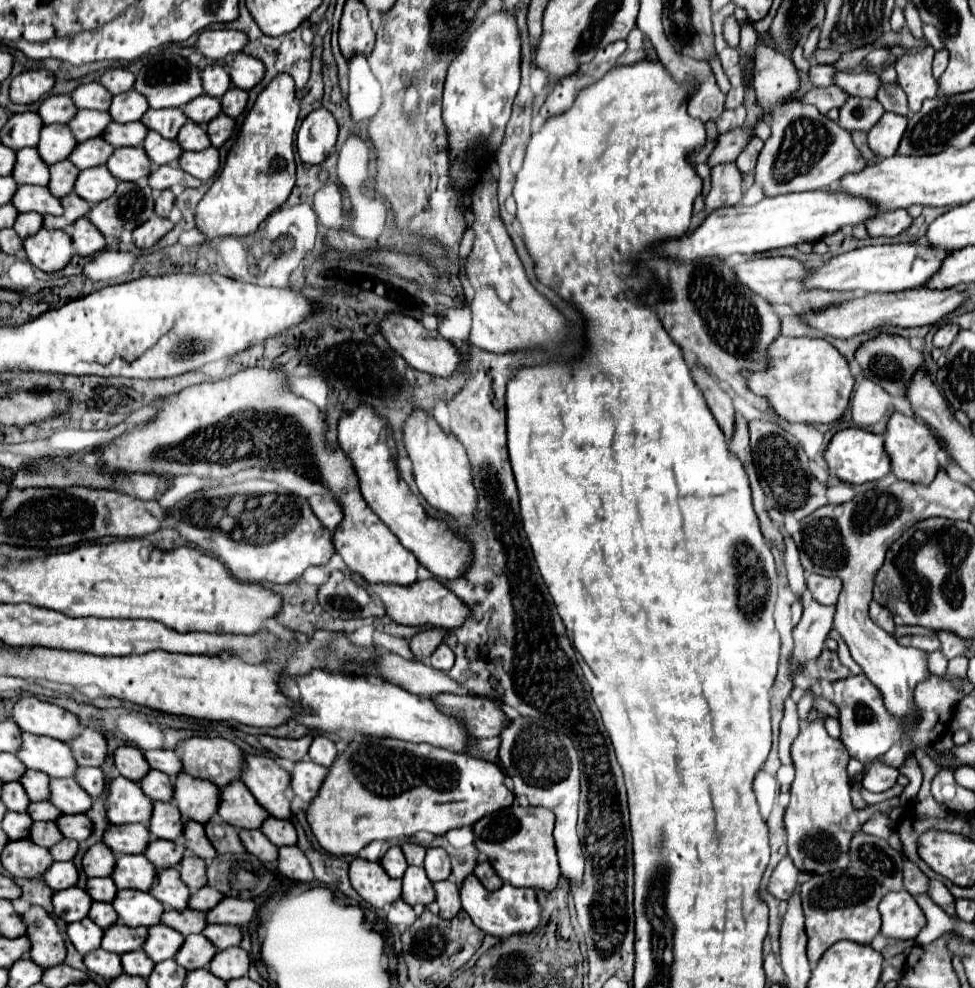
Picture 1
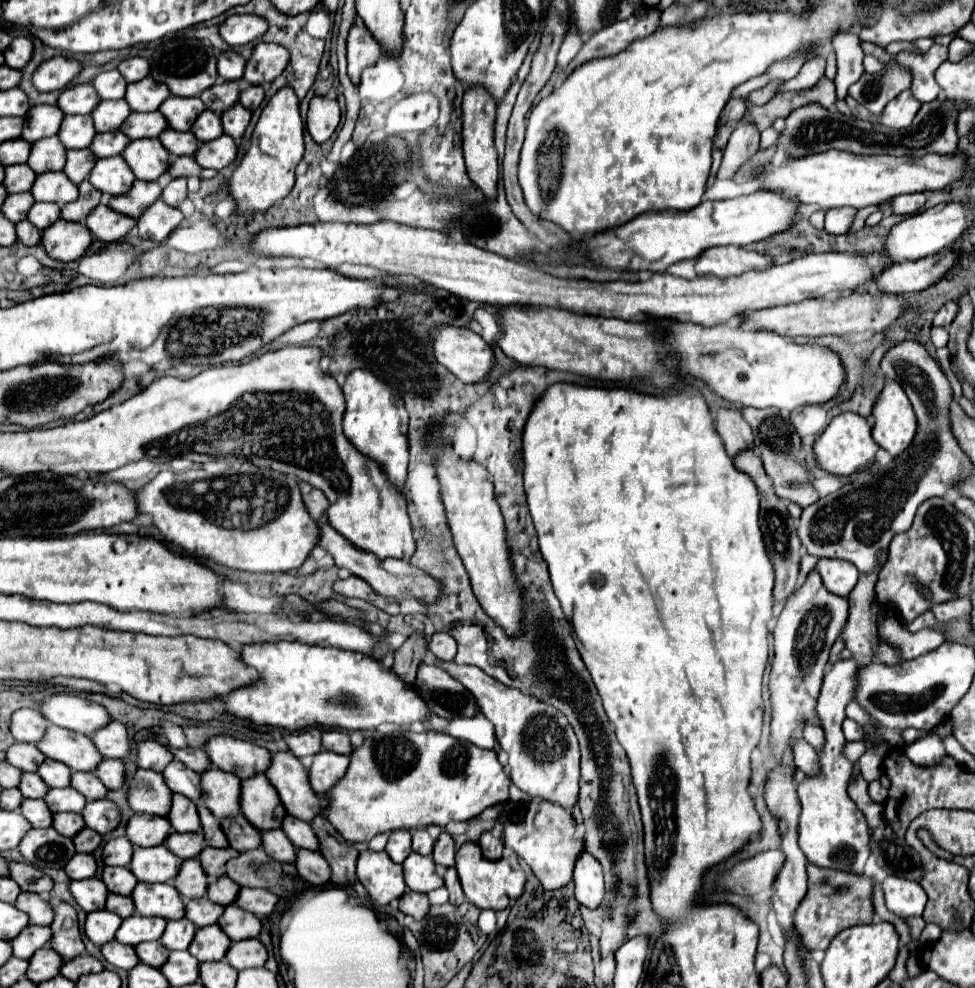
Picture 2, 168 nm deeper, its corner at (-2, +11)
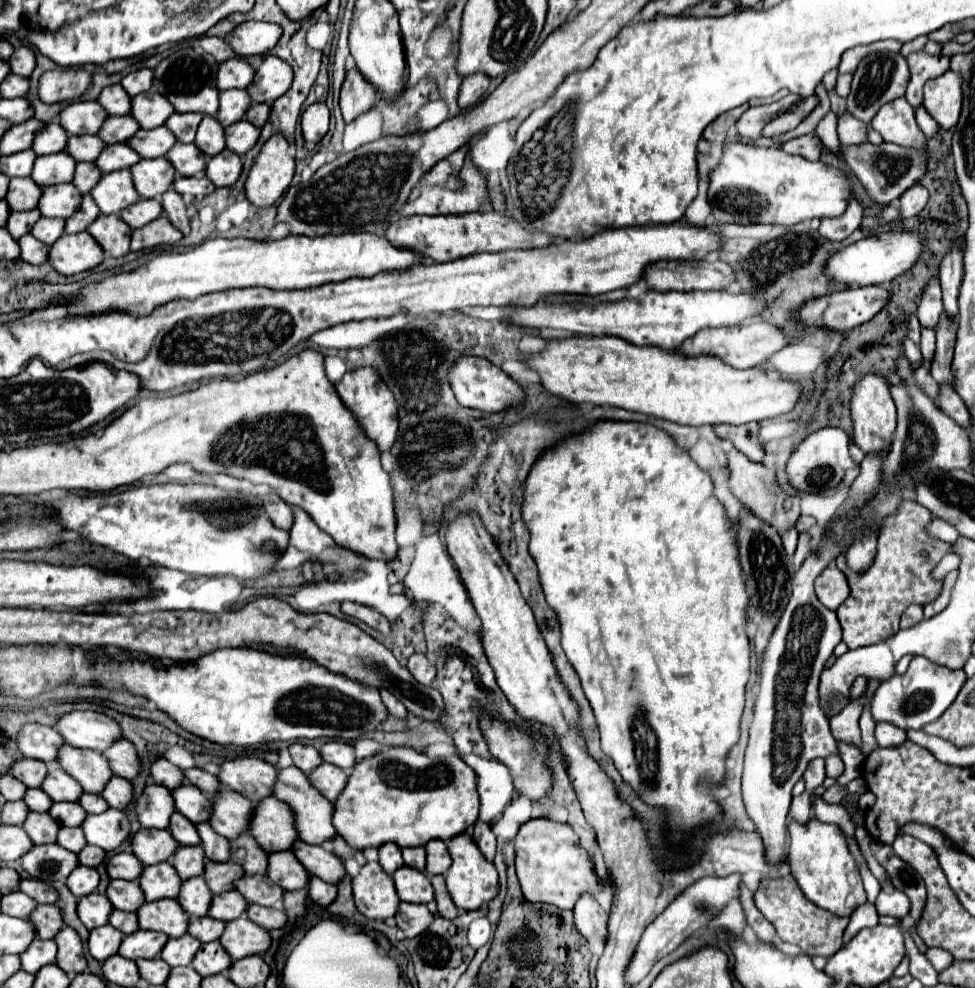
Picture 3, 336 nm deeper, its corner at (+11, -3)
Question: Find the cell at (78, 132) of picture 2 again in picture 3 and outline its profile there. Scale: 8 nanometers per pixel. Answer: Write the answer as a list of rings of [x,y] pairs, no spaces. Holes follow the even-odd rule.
[[[69,136],[69,144],[67,144],[67,152],[77,162],[95,162],[95,158],[99,158],[103,148],[105,144],[101,144],[101,138],[97,136],[81,136],[81,138]]]

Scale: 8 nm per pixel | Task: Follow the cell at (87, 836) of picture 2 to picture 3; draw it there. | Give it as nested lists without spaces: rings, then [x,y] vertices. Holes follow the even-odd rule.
[[[85,846],[81,852],[79,852],[79,862],[83,866],[99,866],[105,858],[105,850],[97,848],[97,846]]]

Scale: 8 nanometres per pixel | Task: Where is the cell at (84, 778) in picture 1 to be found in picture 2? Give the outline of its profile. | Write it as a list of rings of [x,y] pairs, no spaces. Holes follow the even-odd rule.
[[[102,760],[94,774],[102,780],[108,790],[116,790],[124,784],[124,762],[122,760]]]

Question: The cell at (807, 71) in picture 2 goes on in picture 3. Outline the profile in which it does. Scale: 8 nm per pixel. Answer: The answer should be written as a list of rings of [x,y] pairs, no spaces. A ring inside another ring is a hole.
[[[789,94],[773,104],[767,104],[767,106],[751,106],[739,120],[737,120],[737,134],[741,138],[759,138],[761,136],[761,130],[767,122],[771,122],[779,112],[785,112],[789,110],[795,102],[799,100],[797,94]]]

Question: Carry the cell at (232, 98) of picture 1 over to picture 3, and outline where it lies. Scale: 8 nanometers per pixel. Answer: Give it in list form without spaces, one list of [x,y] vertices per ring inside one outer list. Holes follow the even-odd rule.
[[[253,104],[249,110],[247,110],[247,120],[251,122],[251,124],[255,124],[255,126],[265,126],[265,122],[267,122],[267,118],[269,118],[269,114],[271,114],[271,106],[269,104]]]

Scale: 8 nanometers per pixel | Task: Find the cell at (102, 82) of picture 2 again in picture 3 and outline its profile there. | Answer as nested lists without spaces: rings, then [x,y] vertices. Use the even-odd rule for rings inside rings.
[[[119,84],[107,86],[101,96],[99,104],[111,114],[111,116],[125,116],[131,110],[131,96],[125,94],[125,88]]]

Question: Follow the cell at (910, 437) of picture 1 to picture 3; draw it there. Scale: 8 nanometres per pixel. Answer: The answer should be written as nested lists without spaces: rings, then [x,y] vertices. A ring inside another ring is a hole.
[[[867,374],[853,386],[851,396],[851,420],[853,420],[853,442],[865,452],[881,452],[891,444],[891,436],[897,426],[897,410],[895,402],[889,394],[891,382],[883,374]]]

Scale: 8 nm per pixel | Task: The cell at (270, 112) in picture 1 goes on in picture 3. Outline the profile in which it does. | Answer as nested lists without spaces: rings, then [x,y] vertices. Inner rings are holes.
[[[275,134],[255,158],[255,164],[245,182],[247,200],[255,206],[271,206],[289,188],[295,174],[295,160],[287,154],[289,144],[281,134]]]

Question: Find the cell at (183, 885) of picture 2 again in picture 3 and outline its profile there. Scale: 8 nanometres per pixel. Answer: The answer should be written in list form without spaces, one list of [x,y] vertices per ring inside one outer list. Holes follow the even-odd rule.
[[[195,876],[183,882],[181,886],[181,894],[179,894],[179,904],[183,906],[183,910],[193,916],[193,918],[203,918],[209,912],[211,900],[213,900],[213,892],[209,890],[207,882],[203,876]]]

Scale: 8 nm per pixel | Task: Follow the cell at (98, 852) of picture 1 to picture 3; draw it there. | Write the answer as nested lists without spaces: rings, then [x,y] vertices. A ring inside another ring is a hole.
[[[121,852],[115,854],[109,864],[107,864],[107,872],[111,878],[123,878],[123,880],[137,880],[137,874],[141,874],[143,866],[141,860],[131,854],[131,852]]]

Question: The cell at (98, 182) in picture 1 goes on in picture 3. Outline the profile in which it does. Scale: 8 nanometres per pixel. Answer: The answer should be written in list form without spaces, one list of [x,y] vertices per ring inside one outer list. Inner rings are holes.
[[[129,170],[105,174],[101,182],[91,190],[91,196],[103,214],[121,214],[125,208],[141,200],[141,196],[133,186]]]

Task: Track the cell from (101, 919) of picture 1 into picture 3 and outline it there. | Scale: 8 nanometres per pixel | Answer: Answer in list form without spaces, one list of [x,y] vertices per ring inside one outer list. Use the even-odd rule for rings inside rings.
[[[113,910],[111,918],[109,918],[109,924],[115,926],[117,930],[121,930],[125,936],[127,936],[127,934],[133,934],[133,932],[139,930],[139,926],[137,926],[137,914],[135,914],[135,912]]]

